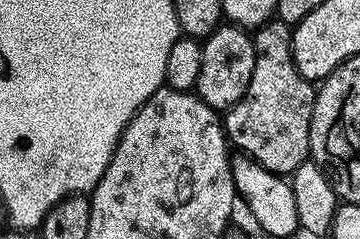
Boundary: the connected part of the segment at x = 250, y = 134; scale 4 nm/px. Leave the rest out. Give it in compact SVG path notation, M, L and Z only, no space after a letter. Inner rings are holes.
M273 19L259 27L252 36L254 43L253 75L249 79L249 87L245 95L232 107L226 110L221 124L228 142L235 145L240 154L253 158L265 171L273 171L280 175L290 175L311 157L311 116L315 106L316 86L304 83L303 77L295 67L291 53L291 29L286 22Z

